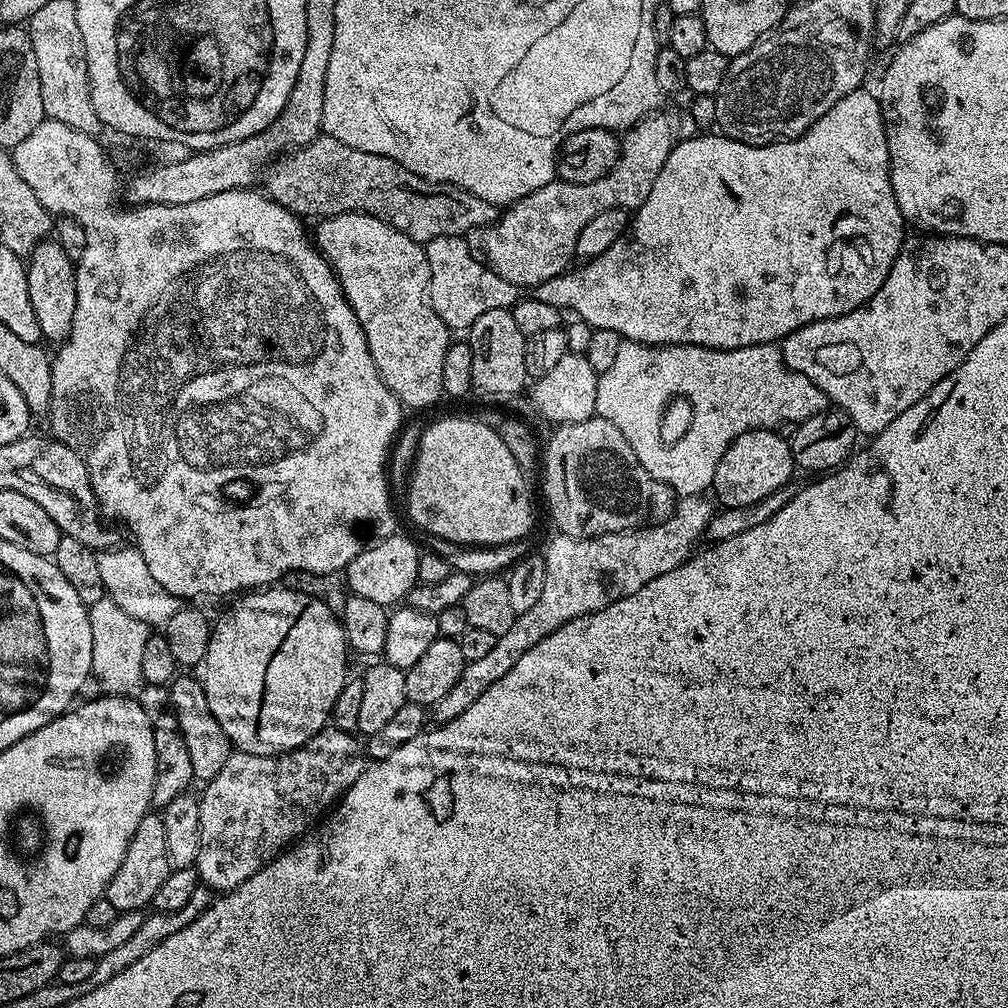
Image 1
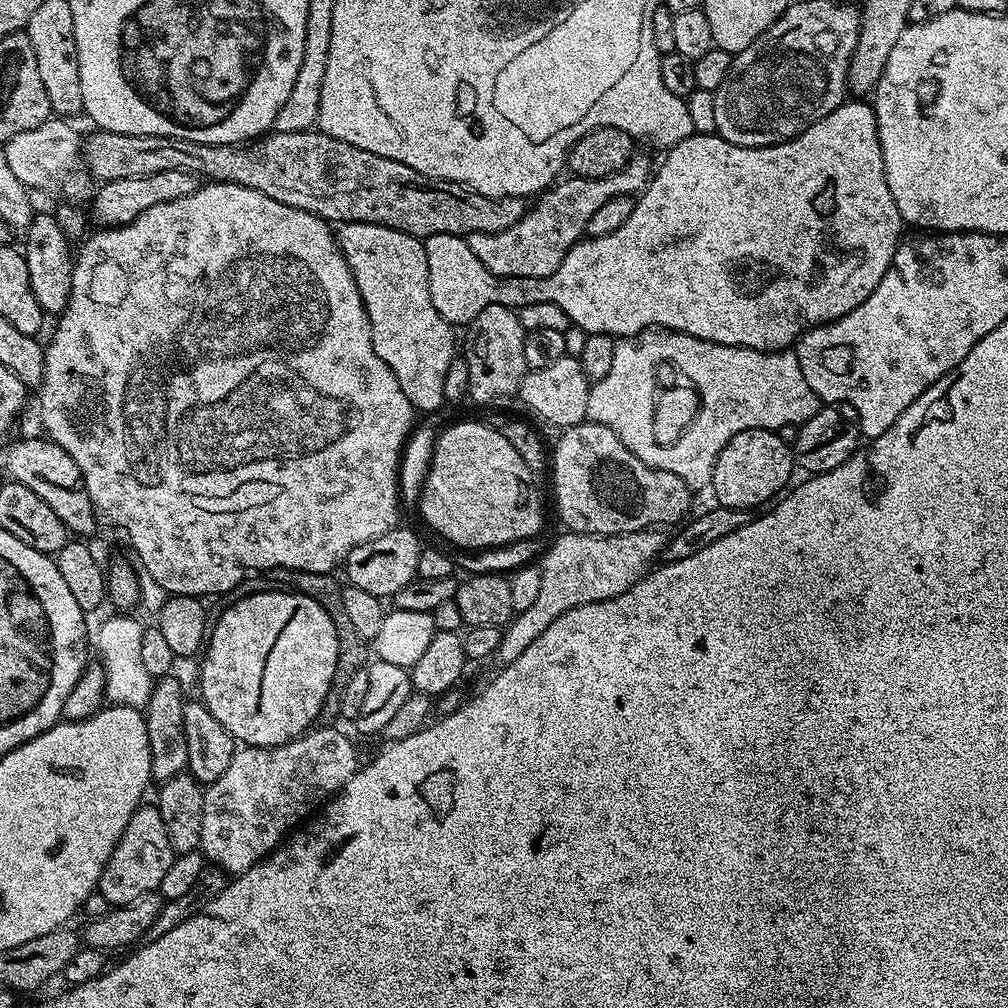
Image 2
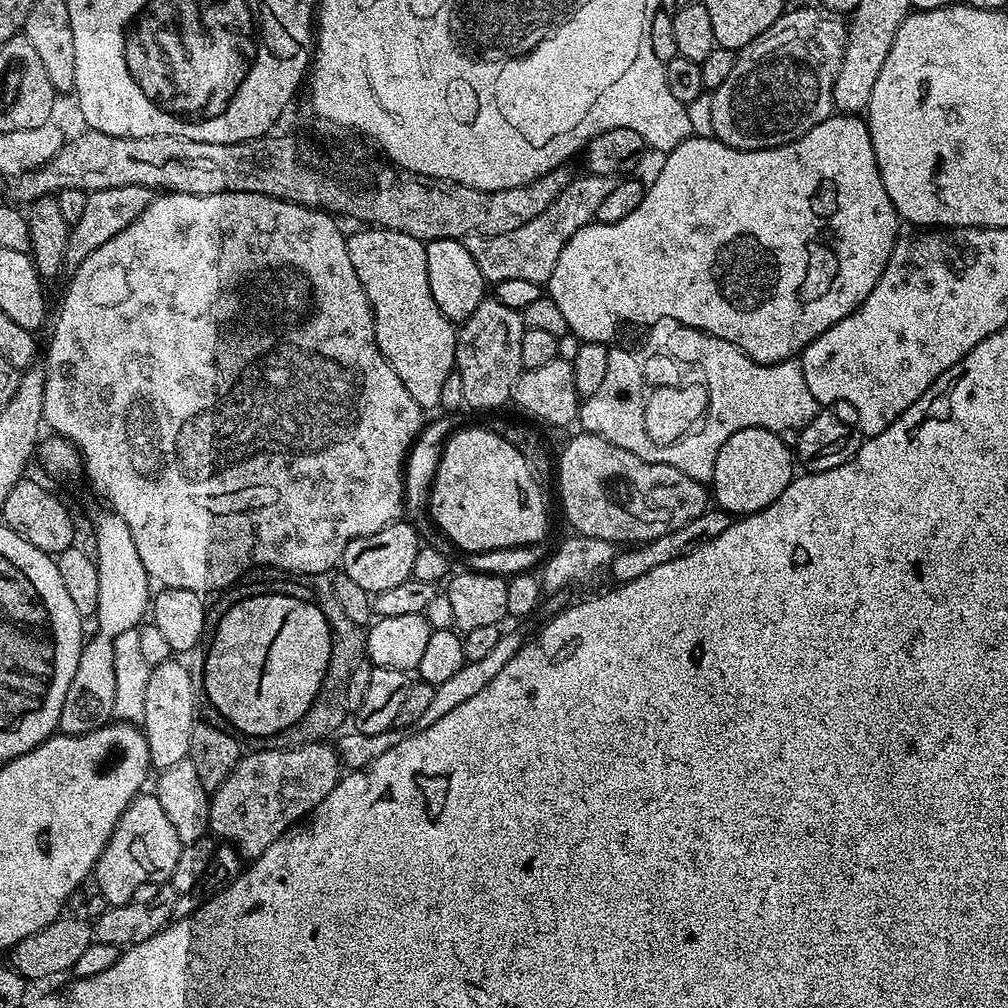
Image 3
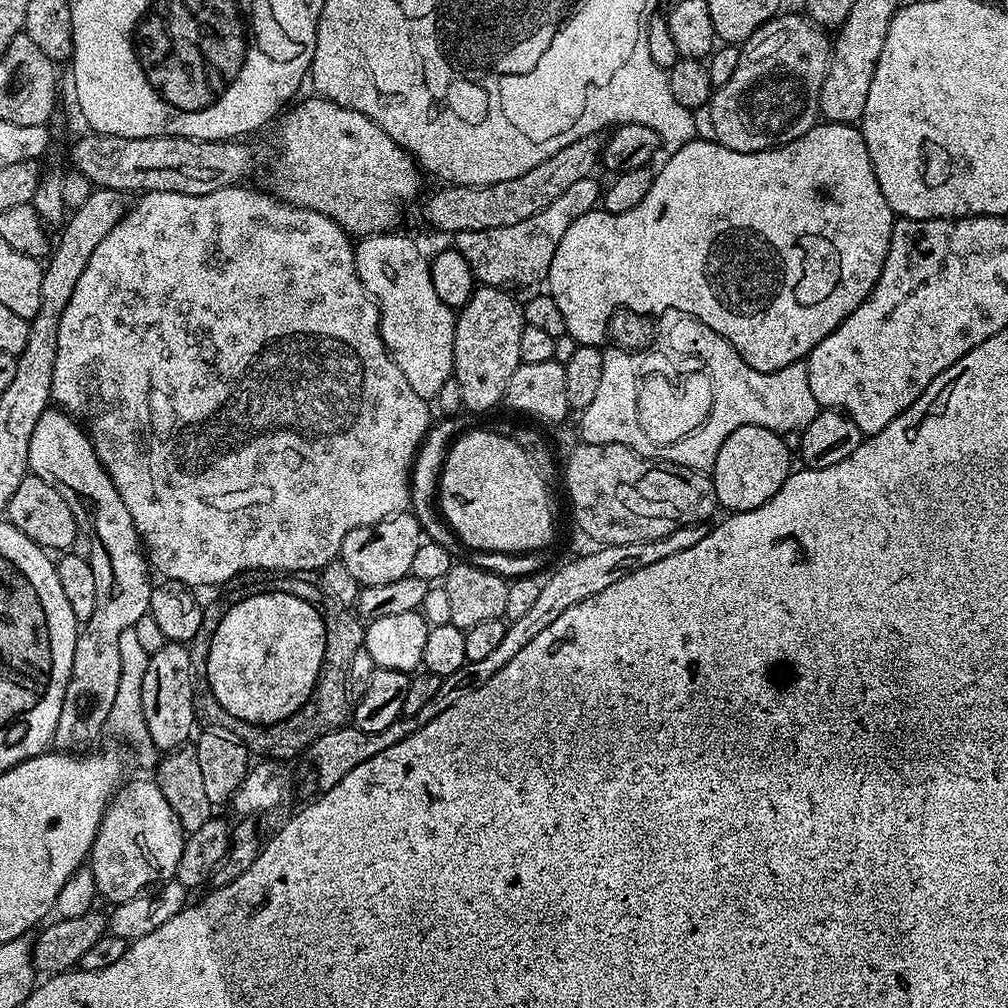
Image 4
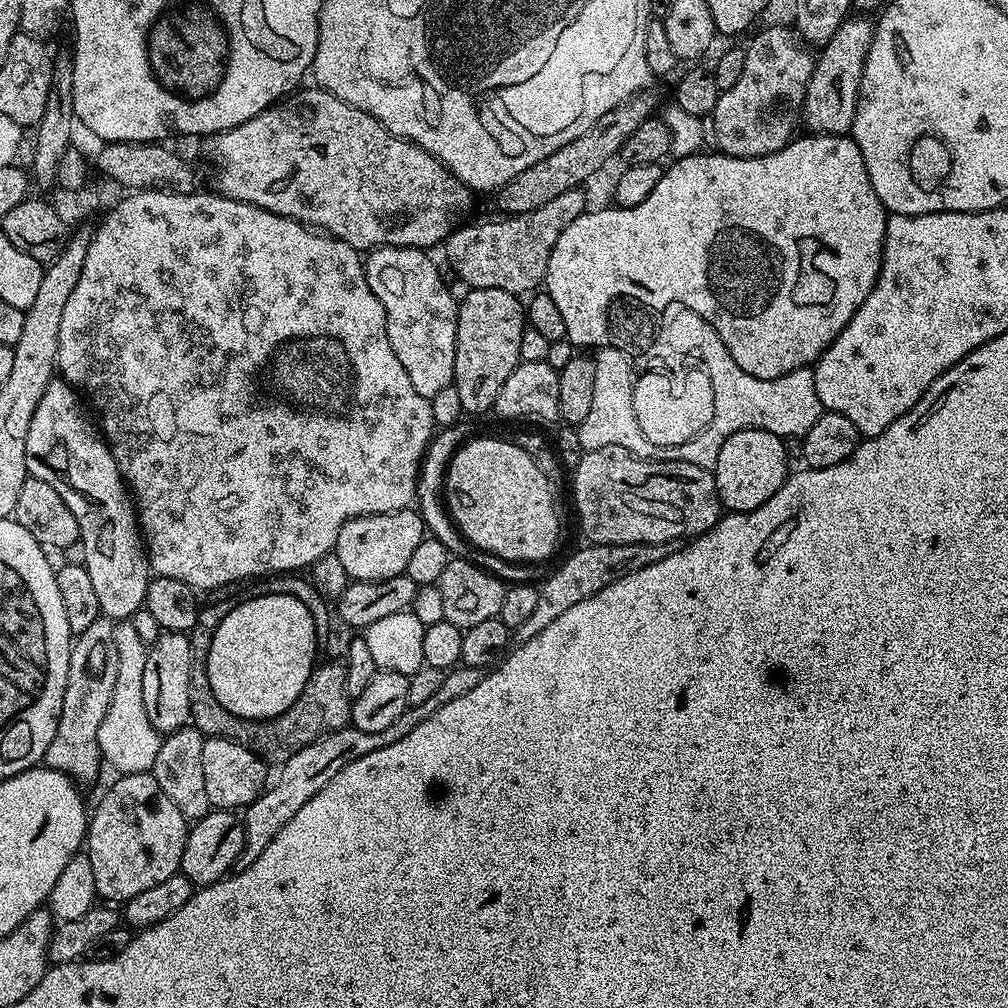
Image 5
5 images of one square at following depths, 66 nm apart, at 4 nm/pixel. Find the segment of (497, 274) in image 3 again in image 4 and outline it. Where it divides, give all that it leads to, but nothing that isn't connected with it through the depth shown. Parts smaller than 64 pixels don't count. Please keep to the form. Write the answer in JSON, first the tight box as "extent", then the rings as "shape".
{"extent":[454,178,602,288],"shape":[[[589,178],[582,182],[574,182],[566,194],[562,194],[546,210],[534,214],[534,218],[526,218],[526,222],[517,222],[515,226],[498,226],[498,230],[466,230],[455,233],[454,251],[462,254],[462,258],[470,266],[473,277],[481,285],[494,288],[512,286],[508,284],[536,284],[547,281],[550,262],[554,262],[554,250],[558,250],[558,242],[562,242],[562,234],[570,230],[571,224],[578,222],[582,214],[593,211],[601,203],[602,184],[596,178]]]}

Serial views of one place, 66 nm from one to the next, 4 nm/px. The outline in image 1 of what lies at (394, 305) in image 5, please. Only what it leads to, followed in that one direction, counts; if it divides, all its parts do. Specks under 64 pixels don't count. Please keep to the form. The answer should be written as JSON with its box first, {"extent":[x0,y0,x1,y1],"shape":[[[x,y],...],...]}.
{"extent":[314,212,450,409],"shape":[[[361,212],[325,216],[317,224],[320,225],[316,232],[314,228],[314,243],[328,259],[344,297],[366,334],[366,346],[370,346],[370,358],[374,358],[382,382],[400,399],[405,409],[428,408],[438,403],[444,396],[442,365],[446,363],[450,329],[442,318],[438,318],[430,302],[430,266],[424,245],[406,238],[406,234],[394,230],[394,226]]]}

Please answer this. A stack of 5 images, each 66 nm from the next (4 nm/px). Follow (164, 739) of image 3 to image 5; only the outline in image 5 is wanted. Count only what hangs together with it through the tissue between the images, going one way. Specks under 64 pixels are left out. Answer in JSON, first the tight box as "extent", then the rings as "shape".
{"extent":[142,631,192,734],"shape":[[[161,631],[160,637],[152,644],[148,645],[148,653],[146,654],[146,667],[142,673],[142,703],[146,705],[146,715],[150,718],[150,726],[154,726],[154,730],[161,734],[167,734],[185,727],[190,720],[190,662],[192,661],[192,641],[185,633],[182,632],[166,632]]]}

